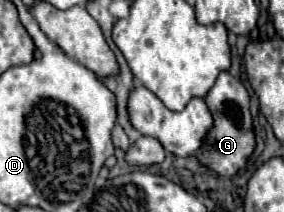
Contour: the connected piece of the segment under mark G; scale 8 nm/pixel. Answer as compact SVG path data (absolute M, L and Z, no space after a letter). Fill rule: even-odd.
M223 71L217 77L215 85L211 87L211 91L207 93L205 103L211 109L211 115L213 115L215 123L213 123L213 129L205 137L203 147L197 151L197 159L203 165L207 165L213 171L217 171L219 175L231 177L245 165L245 161L249 159L249 155L253 151L251 149L253 147L253 133L251 133L253 119L251 119L251 113L249 113L247 89L243 87L243 83L239 79L235 79L233 75Z

